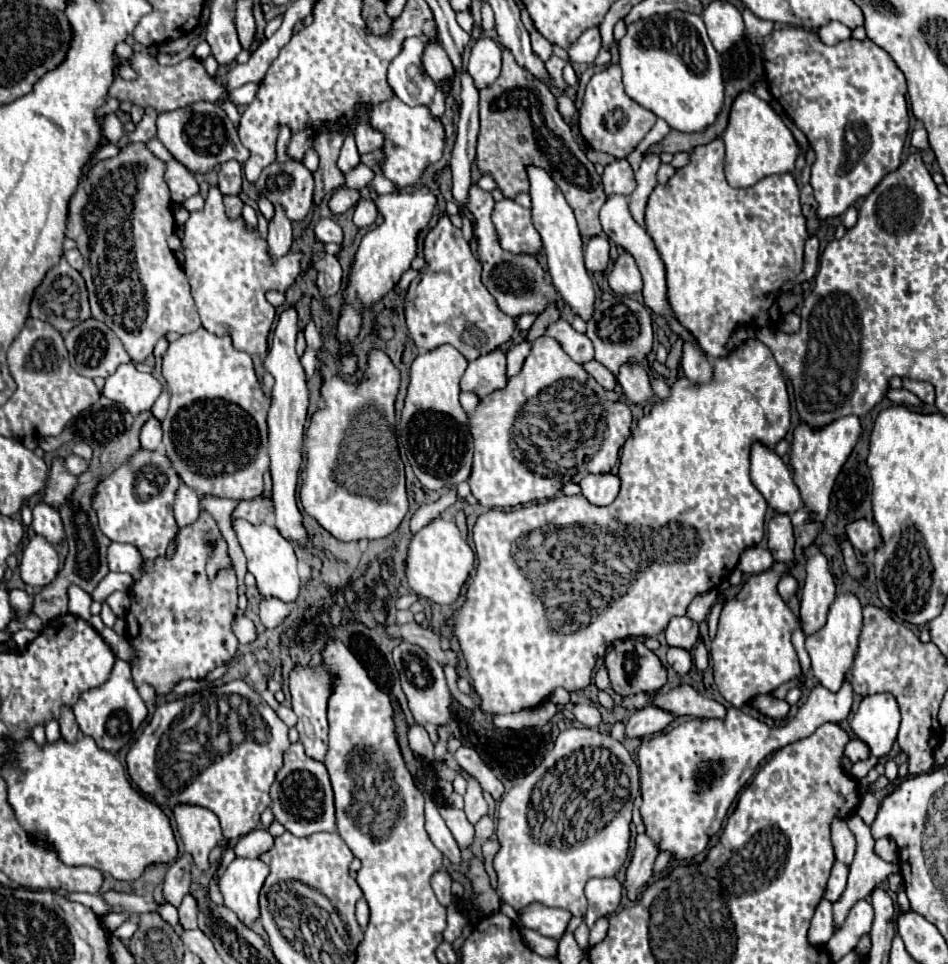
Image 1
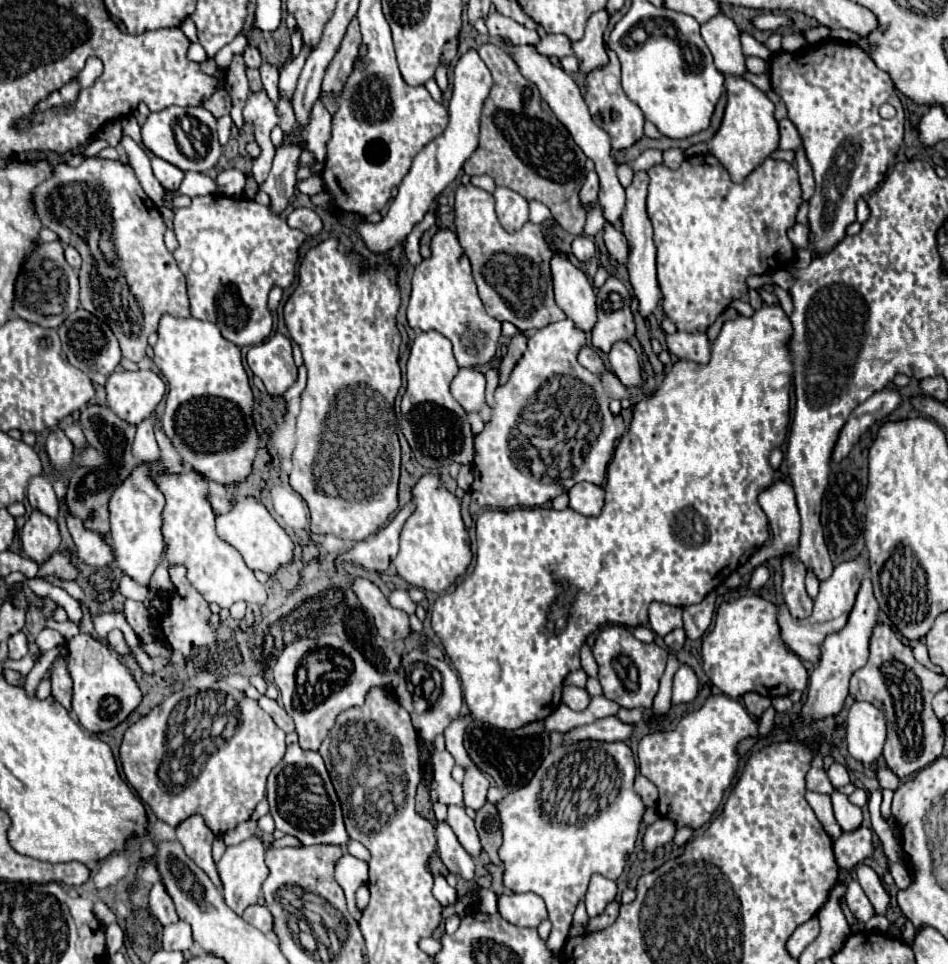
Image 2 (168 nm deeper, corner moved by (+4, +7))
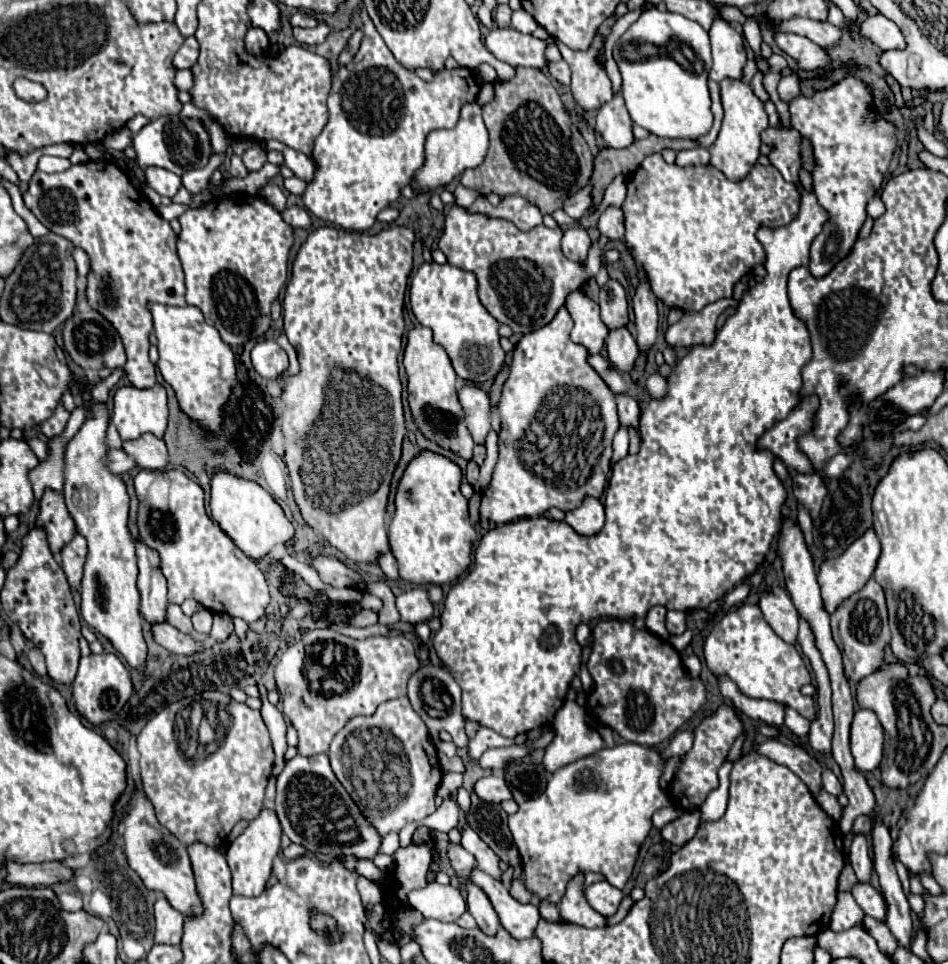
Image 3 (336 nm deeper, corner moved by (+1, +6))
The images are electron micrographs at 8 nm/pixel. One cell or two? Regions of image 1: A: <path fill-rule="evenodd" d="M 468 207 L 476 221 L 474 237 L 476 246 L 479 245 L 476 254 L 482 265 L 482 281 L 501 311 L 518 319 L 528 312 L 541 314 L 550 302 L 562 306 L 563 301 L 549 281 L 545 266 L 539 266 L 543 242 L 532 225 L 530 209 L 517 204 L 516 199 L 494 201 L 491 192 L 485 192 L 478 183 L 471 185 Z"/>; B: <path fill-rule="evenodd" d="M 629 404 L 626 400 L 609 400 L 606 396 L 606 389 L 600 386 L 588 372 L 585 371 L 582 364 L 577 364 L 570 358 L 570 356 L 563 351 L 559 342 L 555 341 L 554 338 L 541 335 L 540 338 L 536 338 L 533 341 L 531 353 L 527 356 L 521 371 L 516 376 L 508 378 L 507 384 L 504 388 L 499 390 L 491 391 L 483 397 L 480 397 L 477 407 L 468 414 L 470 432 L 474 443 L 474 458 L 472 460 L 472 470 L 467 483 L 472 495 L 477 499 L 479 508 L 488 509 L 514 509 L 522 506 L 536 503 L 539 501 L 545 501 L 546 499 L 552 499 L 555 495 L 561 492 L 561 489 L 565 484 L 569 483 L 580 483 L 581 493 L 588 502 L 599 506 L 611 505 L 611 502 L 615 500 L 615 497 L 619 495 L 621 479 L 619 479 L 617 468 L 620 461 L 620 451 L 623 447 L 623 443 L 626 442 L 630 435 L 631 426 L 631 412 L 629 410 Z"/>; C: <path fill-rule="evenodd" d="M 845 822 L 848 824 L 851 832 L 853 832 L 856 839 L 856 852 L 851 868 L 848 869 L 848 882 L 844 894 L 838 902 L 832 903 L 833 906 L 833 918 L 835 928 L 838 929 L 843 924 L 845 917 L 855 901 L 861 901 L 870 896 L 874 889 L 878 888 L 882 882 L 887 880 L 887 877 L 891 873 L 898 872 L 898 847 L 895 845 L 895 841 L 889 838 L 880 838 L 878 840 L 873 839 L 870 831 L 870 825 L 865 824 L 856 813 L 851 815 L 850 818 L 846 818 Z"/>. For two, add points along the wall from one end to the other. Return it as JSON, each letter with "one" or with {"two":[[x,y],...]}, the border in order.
{"A":{"two":[[495,201],[490,218],[498,243],[504,249],[515,254],[530,254],[539,258]]},"B":{"two":[[614,470],[588,473],[579,482]]},"C":{"two":[[876,840],[874,850],[886,861],[896,863]]}}

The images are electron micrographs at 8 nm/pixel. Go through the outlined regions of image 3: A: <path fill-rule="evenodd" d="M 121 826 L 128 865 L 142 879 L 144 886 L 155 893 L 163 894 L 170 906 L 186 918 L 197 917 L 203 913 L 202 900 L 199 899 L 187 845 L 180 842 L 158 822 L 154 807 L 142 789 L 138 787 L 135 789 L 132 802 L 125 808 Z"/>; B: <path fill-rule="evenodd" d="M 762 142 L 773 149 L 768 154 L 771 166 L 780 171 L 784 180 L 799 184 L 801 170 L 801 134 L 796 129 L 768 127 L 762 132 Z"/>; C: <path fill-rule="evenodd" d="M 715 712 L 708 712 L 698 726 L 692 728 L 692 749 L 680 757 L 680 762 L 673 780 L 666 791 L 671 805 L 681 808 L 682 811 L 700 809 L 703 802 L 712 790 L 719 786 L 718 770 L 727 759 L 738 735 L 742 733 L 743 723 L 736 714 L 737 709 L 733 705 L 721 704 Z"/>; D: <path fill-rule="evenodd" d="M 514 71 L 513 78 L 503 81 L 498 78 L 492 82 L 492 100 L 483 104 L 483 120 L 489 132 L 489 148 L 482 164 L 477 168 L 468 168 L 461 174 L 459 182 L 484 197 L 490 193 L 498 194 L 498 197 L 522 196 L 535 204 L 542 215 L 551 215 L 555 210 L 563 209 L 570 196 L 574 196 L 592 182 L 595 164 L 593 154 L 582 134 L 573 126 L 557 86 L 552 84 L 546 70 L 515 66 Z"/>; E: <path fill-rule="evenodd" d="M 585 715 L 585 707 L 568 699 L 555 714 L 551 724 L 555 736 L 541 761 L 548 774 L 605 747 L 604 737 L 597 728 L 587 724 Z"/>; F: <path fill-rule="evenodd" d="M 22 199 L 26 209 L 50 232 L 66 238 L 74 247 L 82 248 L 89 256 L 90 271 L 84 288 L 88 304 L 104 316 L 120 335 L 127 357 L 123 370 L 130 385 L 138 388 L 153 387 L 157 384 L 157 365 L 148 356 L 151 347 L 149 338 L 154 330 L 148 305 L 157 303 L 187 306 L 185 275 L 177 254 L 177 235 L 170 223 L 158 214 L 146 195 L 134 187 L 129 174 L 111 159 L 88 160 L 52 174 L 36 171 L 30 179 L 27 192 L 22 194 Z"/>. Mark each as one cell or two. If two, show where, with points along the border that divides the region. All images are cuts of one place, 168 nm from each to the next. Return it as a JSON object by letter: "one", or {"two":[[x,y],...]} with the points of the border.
{"A":"one","B":"one","C":"one","D":"one","E":"one","F":"one"}

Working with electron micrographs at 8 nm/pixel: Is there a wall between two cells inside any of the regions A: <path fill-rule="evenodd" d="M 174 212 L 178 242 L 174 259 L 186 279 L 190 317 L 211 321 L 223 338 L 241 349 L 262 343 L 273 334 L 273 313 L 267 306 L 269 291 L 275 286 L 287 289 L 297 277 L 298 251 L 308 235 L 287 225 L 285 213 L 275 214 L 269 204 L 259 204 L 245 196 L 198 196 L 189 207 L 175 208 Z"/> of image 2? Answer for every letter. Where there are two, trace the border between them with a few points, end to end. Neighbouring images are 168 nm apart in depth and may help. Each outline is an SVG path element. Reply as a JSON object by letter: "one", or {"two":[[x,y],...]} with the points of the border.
{"A":"one"}

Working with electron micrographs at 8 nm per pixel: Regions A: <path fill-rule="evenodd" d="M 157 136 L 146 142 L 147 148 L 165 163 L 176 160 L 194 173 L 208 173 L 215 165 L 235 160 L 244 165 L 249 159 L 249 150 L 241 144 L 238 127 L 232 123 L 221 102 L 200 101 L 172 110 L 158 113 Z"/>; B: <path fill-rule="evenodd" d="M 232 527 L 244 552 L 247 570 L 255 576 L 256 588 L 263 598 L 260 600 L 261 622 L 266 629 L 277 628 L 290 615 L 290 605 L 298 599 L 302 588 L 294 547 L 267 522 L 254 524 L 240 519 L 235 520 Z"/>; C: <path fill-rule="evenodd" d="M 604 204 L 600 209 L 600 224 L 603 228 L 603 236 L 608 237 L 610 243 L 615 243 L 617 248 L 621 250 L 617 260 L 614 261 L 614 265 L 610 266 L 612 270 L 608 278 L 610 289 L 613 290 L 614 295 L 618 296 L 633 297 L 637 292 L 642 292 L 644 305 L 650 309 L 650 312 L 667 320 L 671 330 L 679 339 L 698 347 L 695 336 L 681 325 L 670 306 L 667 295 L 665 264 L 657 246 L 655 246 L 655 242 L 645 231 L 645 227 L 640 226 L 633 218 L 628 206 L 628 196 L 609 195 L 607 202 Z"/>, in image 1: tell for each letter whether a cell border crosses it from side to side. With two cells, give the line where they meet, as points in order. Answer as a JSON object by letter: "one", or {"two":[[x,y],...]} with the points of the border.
{"A":{"two":[[156,136],[165,148],[176,159]]},"B":{"two":[[263,598],[276,597],[289,605]]},"C":{"two":[[621,251],[626,251],[634,259],[641,276],[642,291]]}}

